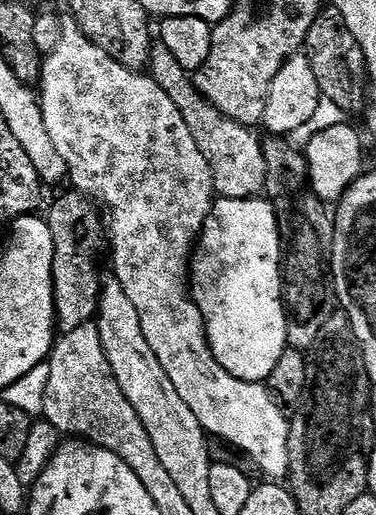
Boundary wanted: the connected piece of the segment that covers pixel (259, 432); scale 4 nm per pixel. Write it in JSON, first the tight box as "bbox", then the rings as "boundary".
{"bbox":[39,30,289,481],"boundary":[[[62,30],[57,48],[44,56],[39,80],[43,125],[47,125],[47,134],[65,162],[68,182],[73,182],[78,192],[92,197],[98,204],[105,203],[103,223],[107,228],[108,246],[109,243],[113,246],[112,274],[123,285],[127,297],[131,297],[131,305],[135,305],[143,325],[143,337],[147,337],[151,353],[159,357],[163,373],[171,377],[171,385],[175,385],[187,409],[195,413],[202,429],[210,436],[225,439],[240,451],[246,451],[262,476],[265,474],[273,481],[284,480],[289,471],[289,419],[262,384],[231,377],[231,373],[219,365],[209,348],[205,322],[187,282],[195,240],[215,202],[209,162],[195,137],[191,137],[187,121],[183,121],[179,109],[175,109],[175,101],[163,93],[152,77],[125,67],[99,49],[81,30],[72,30]]]}

